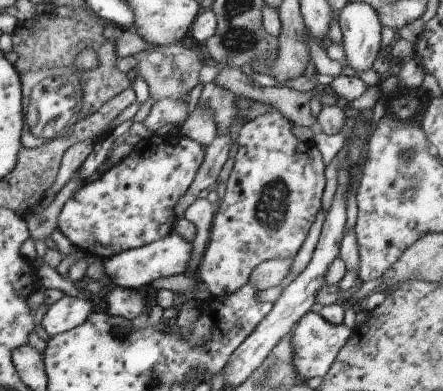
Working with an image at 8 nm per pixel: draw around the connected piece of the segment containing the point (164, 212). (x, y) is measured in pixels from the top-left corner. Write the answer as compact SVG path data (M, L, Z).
M154 134L150 139L139 141L131 148L130 154L120 162L106 169L94 182L86 183L62 206L56 228L74 248L88 257L100 260L142 247L164 237L174 226L172 207L186 192L200 164L205 147L179 134Z

